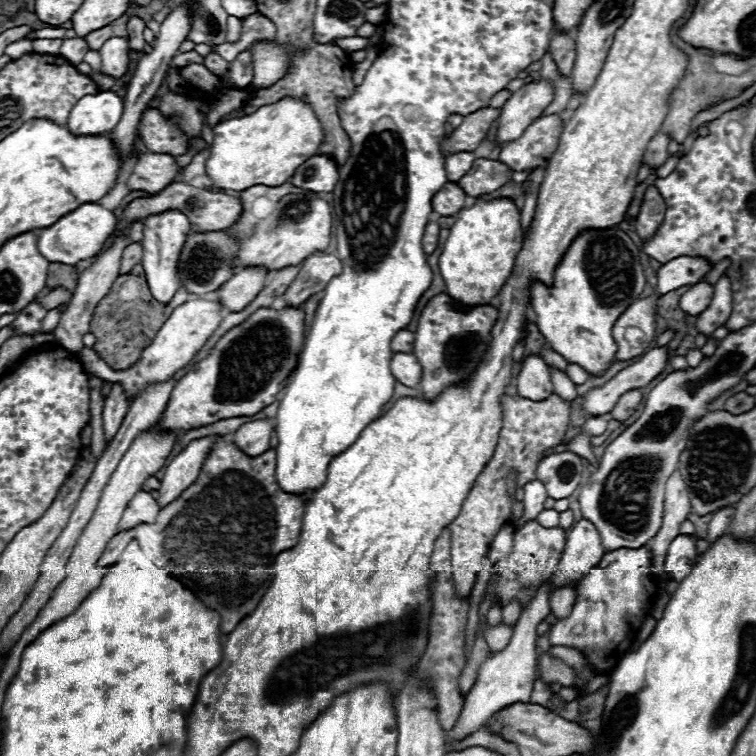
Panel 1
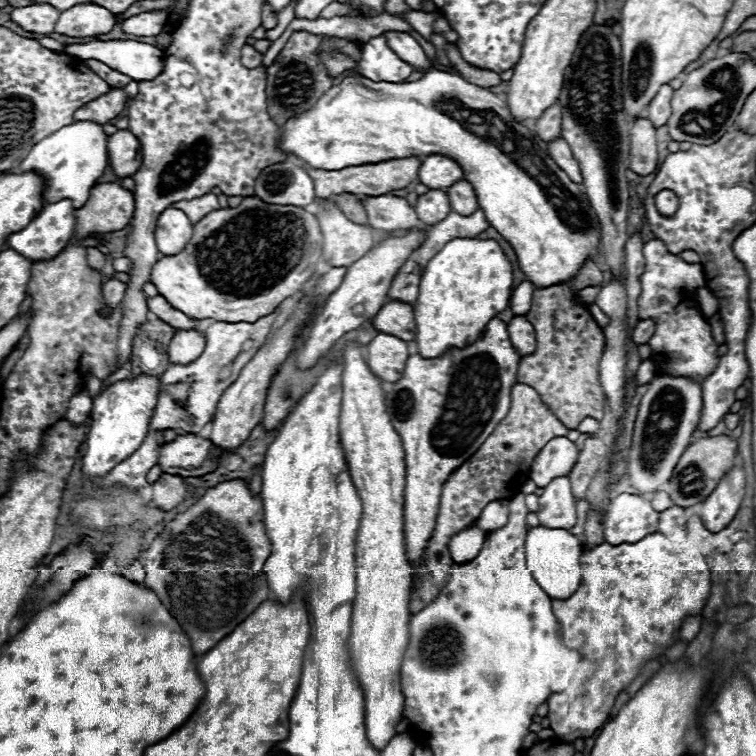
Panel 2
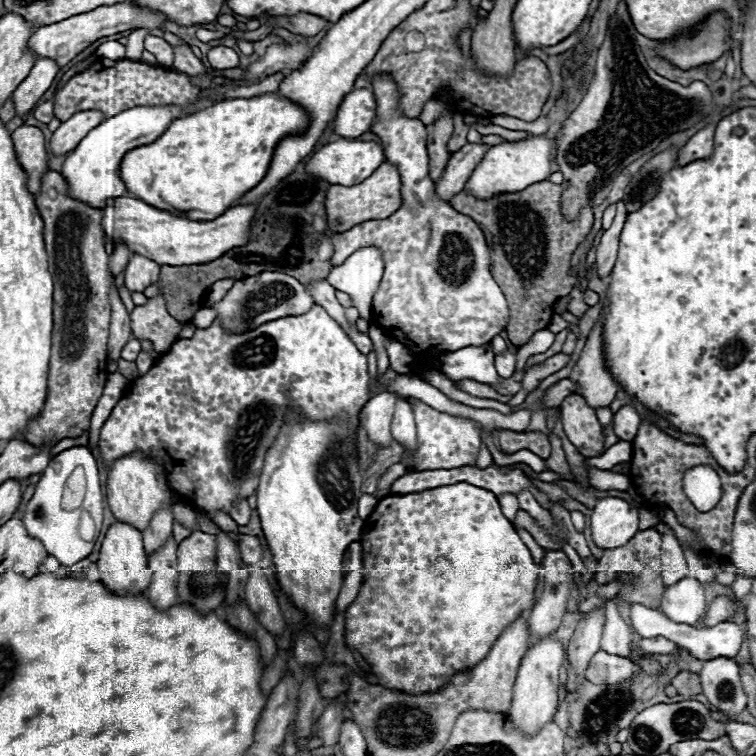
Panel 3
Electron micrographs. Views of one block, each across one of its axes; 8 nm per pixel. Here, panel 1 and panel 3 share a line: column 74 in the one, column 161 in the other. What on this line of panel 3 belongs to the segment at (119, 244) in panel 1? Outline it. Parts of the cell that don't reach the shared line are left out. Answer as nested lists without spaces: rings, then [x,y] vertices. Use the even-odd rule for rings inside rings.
[[[158,292],[158,296],[154,298],[148,298],[146,304],[136,306],[130,312],[130,322],[132,322],[132,336],[152,340],[154,350],[158,352],[166,352],[176,342],[178,332],[184,328],[184,324],[178,324],[166,312],[162,292]]]

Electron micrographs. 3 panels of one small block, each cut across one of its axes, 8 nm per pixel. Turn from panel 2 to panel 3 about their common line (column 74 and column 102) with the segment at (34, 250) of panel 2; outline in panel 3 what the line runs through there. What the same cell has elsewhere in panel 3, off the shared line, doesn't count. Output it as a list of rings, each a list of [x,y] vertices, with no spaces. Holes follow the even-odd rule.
[[[116,198],[110,200],[104,210],[102,226],[110,242],[124,242],[130,252],[144,254],[154,262],[168,266],[186,266],[188,262],[212,262],[220,254],[244,246],[250,240],[250,228],[256,218],[254,204],[238,204],[228,208],[222,216],[214,220],[190,220],[160,208],[154,208],[142,200],[134,198]]]

